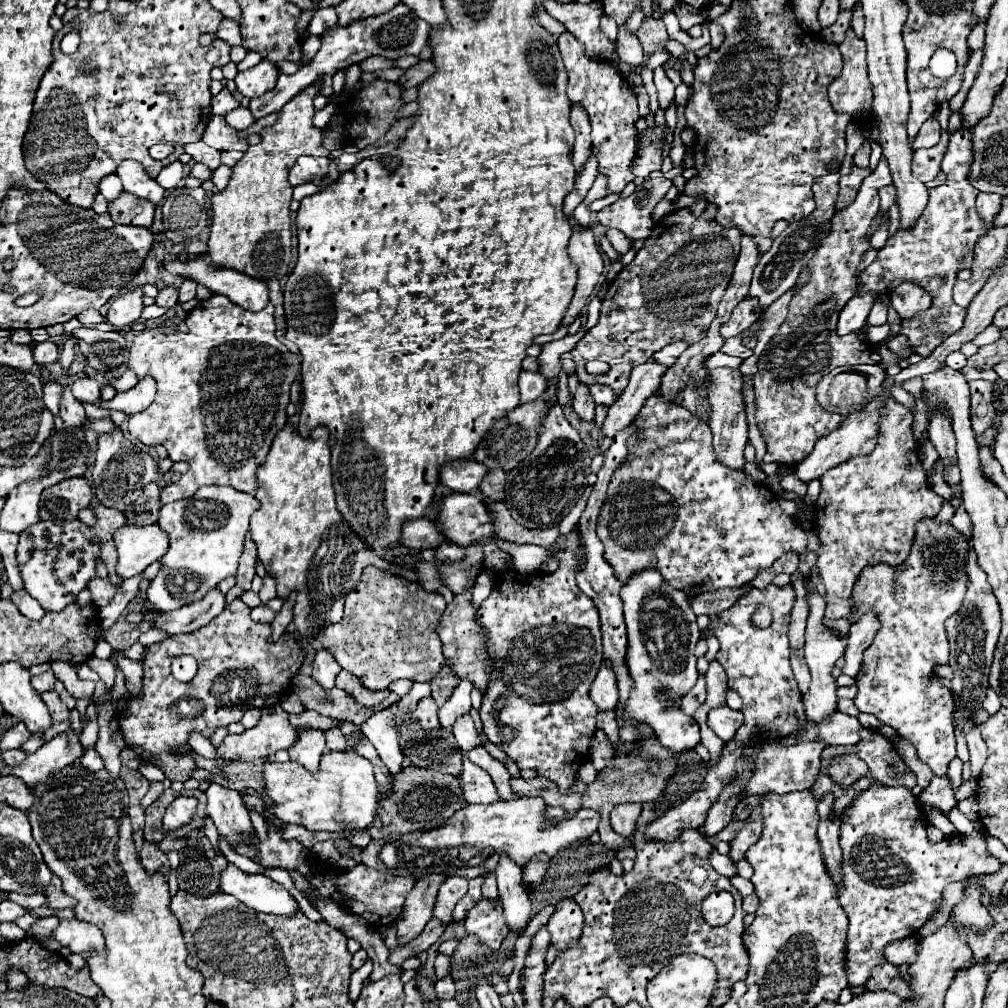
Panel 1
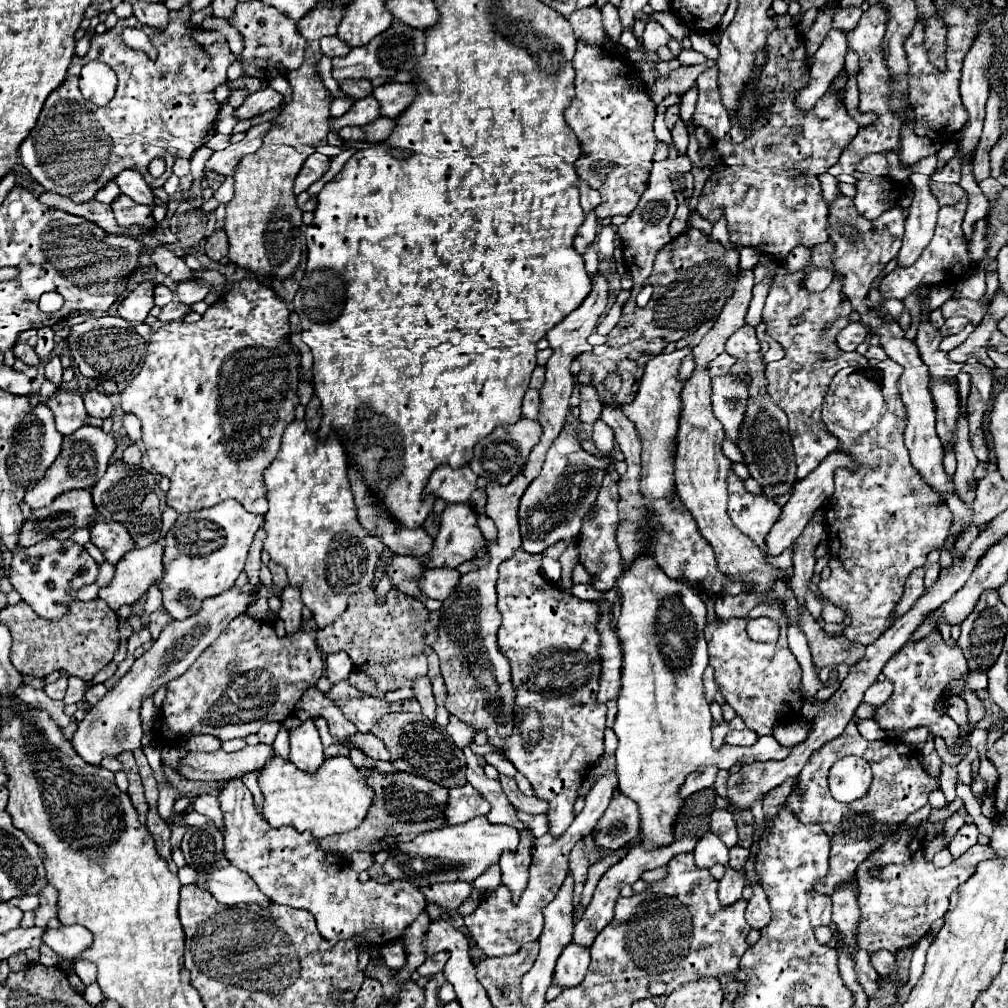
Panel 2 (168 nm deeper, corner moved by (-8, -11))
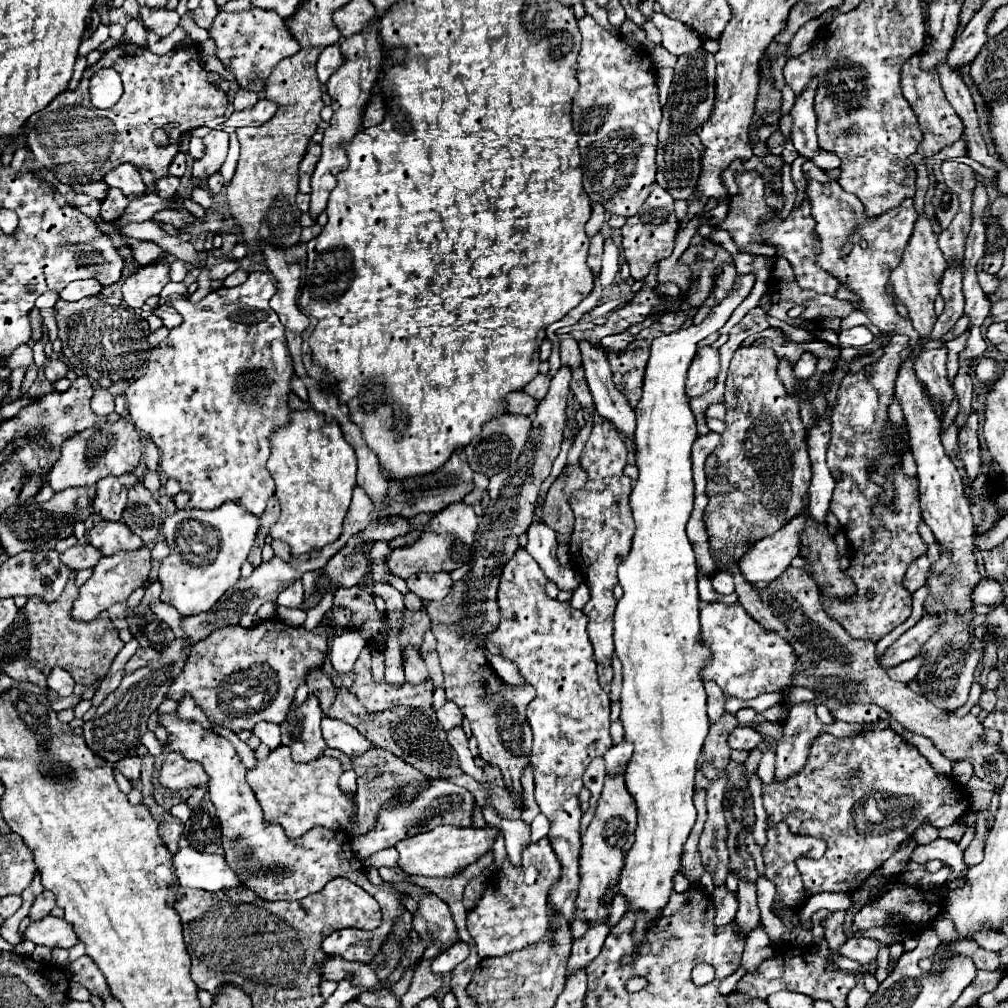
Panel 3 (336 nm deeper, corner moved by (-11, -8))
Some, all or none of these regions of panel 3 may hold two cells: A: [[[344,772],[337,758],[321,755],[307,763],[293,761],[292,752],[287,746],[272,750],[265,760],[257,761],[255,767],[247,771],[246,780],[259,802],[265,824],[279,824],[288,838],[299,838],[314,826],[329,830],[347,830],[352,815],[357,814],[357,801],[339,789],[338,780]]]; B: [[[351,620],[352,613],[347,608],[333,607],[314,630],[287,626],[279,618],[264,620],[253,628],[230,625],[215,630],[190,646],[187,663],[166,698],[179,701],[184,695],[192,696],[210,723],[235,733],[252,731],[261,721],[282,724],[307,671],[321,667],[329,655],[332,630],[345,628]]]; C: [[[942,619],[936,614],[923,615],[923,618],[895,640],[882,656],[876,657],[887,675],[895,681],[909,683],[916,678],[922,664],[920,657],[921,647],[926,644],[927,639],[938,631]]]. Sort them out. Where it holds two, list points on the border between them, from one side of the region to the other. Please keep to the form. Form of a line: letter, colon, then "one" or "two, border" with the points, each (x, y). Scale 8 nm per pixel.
A: one
B: one
C: two, border (919, 655), (917, 654), (891, 667), (887, 671)

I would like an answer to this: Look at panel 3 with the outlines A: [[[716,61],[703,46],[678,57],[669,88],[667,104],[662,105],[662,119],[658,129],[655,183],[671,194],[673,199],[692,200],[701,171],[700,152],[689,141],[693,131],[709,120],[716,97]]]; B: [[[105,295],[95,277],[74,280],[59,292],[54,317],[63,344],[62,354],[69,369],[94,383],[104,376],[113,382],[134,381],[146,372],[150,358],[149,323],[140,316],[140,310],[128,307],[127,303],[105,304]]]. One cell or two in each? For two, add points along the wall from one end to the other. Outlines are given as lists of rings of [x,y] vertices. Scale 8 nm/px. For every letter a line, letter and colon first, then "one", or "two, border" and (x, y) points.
A: one
B: two, border (103, 292), (87, 295), (75, 301), (68, 301), (60, 297)

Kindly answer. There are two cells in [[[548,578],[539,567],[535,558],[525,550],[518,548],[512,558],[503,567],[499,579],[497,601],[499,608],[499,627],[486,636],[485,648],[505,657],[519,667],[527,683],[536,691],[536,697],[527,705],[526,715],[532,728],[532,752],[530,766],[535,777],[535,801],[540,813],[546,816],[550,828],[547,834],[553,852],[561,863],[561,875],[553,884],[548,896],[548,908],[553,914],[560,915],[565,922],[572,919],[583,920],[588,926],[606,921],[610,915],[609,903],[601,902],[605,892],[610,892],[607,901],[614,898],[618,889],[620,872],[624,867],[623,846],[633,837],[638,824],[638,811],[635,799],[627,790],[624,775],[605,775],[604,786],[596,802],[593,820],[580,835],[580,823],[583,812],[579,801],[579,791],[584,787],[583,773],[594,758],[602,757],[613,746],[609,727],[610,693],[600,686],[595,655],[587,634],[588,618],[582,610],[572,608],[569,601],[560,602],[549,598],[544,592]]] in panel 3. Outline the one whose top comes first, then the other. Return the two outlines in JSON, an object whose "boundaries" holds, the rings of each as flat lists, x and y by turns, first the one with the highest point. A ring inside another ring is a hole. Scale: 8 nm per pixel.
{"boundaries":[[[518,548,512,558,503,567,499,579,497,601,499,608,499,627,486,636,485,648,505,657,519,667,527,683,536,691,536,697,527,705,526,715,532,728,532,752,530,766,535,777,535,801,540,813,546,816,550,828,547,834,553,852,561,863,561,875,553,884,548,896,548,908,553,914,560,915,565,922,574,919,575,899,580,881,578,860,582,848,580,823,583,812,579,801,579,791,584,787,583,773,594,758,602,757,613,746,609,727,610,693,600,686,595,655,587,634,588,618,582,610,572,608,569,601,560,602,549,598,544,592,548,578,539,567,535,558,525,550]],[[605,775,604,786,596,802,593,820,581,837,582,848,578,860,580,876,574,919,583,920,588,926,606,921,610,915,609,903,601,902,605,892,610,892,607,901,614,898,618,889,620,872,624,867,623,846,633,837,638,824,635,799,627,790,624,775]]]}

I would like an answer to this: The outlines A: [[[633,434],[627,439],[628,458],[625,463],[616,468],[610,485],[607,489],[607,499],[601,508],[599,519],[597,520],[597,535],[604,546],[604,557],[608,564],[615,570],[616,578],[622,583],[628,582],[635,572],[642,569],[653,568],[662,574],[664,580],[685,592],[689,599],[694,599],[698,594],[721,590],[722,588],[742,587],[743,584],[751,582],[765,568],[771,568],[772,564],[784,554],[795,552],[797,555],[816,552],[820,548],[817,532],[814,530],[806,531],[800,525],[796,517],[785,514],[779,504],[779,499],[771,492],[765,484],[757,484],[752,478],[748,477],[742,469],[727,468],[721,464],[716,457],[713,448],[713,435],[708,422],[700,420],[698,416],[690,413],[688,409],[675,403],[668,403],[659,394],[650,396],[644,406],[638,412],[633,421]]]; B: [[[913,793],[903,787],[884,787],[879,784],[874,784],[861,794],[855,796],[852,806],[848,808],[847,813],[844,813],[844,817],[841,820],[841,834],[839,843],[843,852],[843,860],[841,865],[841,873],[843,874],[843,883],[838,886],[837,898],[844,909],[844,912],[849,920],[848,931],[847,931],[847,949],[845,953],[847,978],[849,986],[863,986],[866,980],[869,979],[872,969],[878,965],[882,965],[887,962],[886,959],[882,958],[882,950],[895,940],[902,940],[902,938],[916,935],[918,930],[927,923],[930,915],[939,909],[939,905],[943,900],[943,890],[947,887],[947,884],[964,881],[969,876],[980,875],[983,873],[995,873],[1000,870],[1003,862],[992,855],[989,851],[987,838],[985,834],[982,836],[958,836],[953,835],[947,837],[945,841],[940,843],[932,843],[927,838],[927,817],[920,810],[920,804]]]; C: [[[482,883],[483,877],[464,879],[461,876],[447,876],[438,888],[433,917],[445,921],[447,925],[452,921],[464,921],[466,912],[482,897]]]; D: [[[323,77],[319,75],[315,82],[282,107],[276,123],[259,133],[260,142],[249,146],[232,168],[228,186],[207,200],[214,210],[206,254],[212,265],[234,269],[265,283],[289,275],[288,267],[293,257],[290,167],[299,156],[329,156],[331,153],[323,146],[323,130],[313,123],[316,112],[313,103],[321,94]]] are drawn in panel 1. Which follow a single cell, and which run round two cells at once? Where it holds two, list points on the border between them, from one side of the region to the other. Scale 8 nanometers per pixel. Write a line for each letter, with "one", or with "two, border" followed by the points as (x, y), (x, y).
A: one
B: one
C: two, border (469, 879), (467, 890), (452, 910), (453, 920)
D: one

